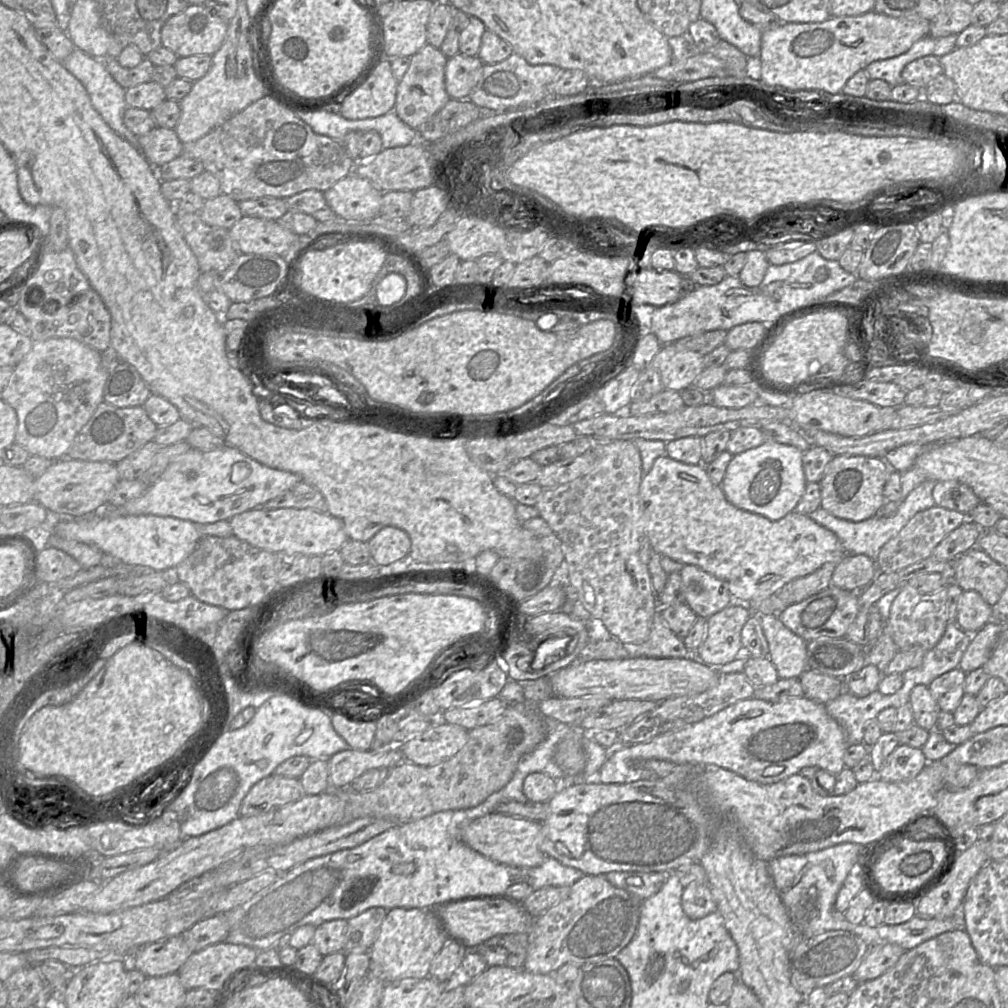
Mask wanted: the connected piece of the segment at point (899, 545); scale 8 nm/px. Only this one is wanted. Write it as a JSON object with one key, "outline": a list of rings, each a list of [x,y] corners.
{"outline":[[[937,505],[918,512],[895,537],[891,538],[881,548],[878,555],[878,564],[881,571],[883,573],[897,572],[928,558],[938,544],[965,521],[965,516],[968,515]]]}

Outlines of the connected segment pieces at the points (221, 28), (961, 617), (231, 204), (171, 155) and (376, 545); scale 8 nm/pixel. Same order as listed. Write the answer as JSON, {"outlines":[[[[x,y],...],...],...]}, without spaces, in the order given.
{"outlines":[[[[188,5],[181,13],[170,17],[161,30],[162,46],[179,58],[193,55],[213,56],[226,39],[229,21],[221,18],[205,5]]],[[[974,590],[963,591],[957,607],[957,625],[969,634],[976,633],[994,619],[993,607]]],[[[224,194],[205,200],[198,214],[204,223],[225,229],[230,229],[243,217],[239,203]]],[[[155,127],[138,139],[138,148],[155,168],[170,162],[182,154],[183,143],[174,129]]],[[[386,526],[378,531],[368,542],[371,561],[386,566],[406,558],[411,549],[409,535],[402,529]]]]}

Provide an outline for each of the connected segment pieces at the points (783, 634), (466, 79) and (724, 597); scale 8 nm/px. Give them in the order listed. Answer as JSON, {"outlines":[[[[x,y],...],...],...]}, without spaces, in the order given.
{"outlines":[[[[758,616],[778,678],[799,678],[807,669],[806,641],[784,626],[778,616]]],[[[460,52],[448,58],[445,67],[445,88],[451,99],[468,99],[479,80],[484,63],[478,56],[466,56]]],[[[684,564],[679,575],[686,604],[698,617],[707,619],[733,601],[720,579],[696,565]]]]}

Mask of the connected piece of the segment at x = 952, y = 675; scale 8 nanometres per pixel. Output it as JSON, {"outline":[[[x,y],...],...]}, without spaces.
{"outline":[[[957,667],[940,675],[928,686],[940,710],[951,713],[956,710],[965,694],[964,681],[966,674]]]}

